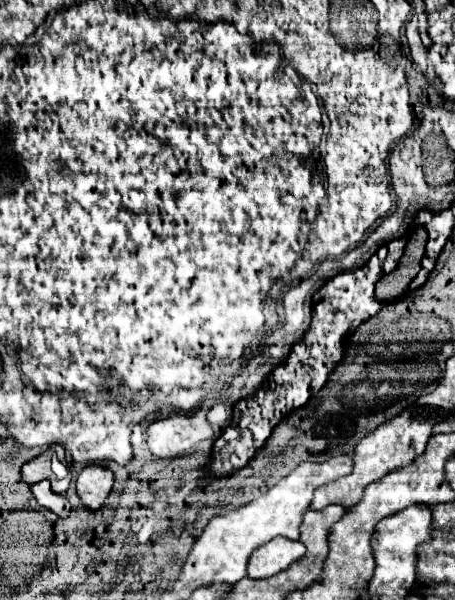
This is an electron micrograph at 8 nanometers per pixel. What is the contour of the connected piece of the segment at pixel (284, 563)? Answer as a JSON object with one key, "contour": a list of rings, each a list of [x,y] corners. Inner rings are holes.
{"contour":[[[275,537],[273,541],[257,547],[249,557],[247,575],[253,579],[265,579],[285,571],[291,563],[305,555],[301,541],[289,541],[287,537]]]}

